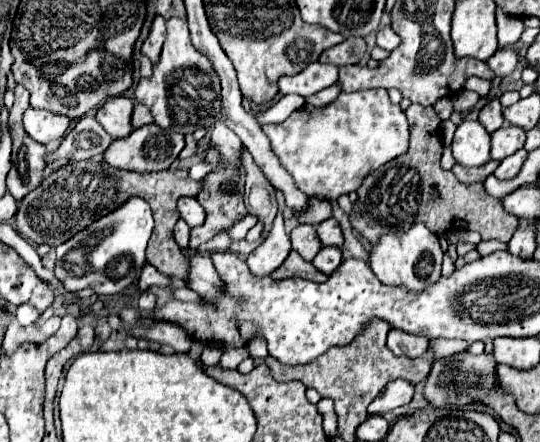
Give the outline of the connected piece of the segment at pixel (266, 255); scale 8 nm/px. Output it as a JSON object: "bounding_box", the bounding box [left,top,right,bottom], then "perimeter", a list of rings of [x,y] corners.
{"bounding_box":[247,214,291,276],"perimeter":[[[277,214],[269,236],[249,254],[247,266],[255,276],[269,276],[273,270],[277,270],[279,264],[283,264],[289,252],[291,252],[291,242],[283,228],[281,214]]]}

